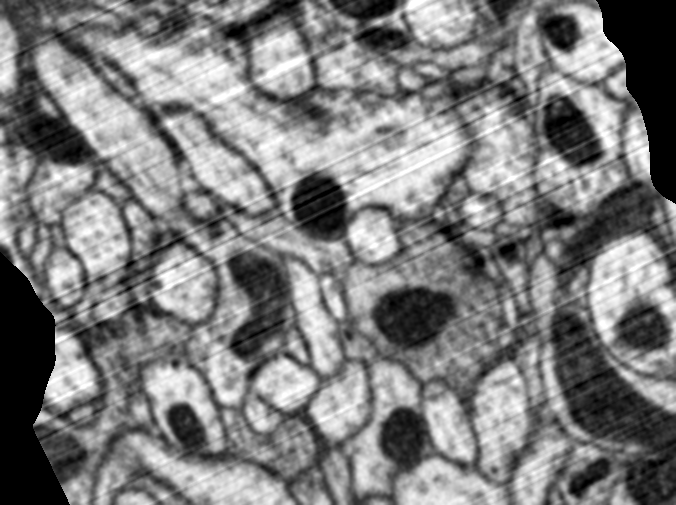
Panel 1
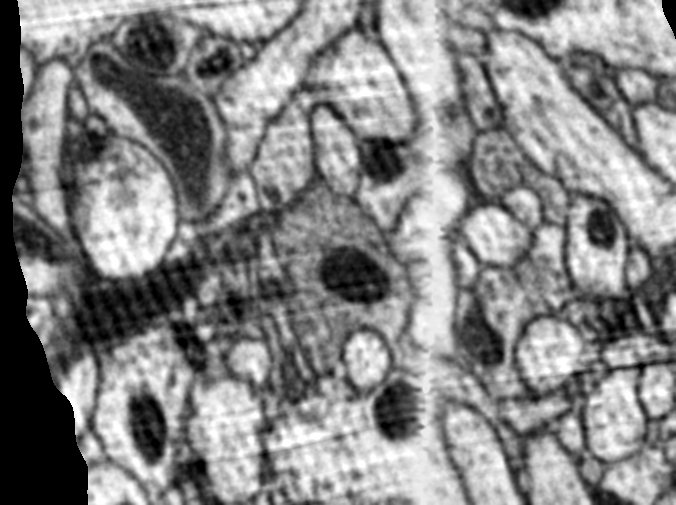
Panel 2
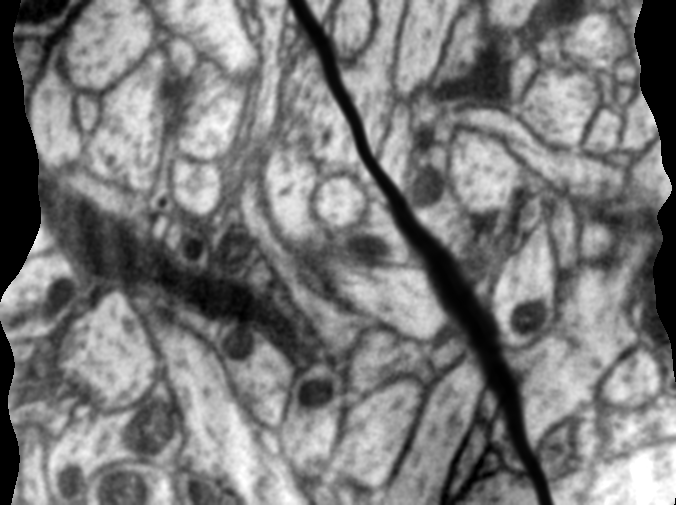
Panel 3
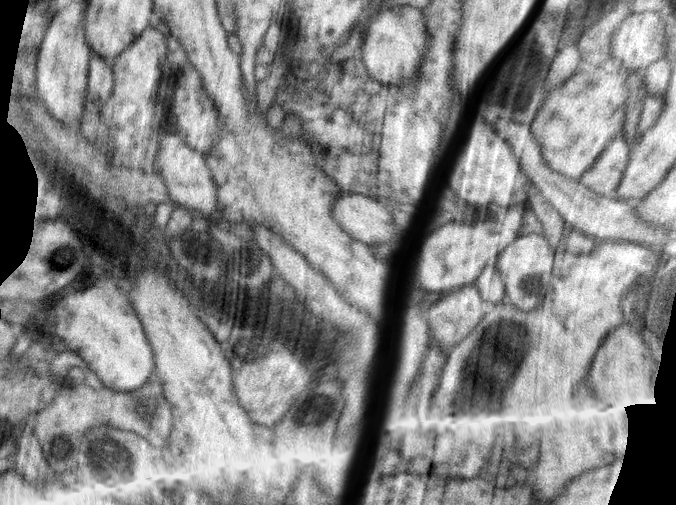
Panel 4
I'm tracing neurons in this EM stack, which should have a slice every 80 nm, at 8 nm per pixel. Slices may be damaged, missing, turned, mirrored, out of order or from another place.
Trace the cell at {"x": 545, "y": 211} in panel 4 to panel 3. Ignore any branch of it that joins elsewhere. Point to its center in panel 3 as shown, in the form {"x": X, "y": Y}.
{"x": 563, "y": 225}

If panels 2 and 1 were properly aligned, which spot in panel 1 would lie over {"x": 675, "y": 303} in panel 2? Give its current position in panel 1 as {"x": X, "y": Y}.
{"x": 84, "y": 369}

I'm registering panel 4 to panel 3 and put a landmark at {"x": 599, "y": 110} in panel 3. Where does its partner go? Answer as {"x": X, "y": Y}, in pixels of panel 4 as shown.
{"x": 617, "y": 133}

